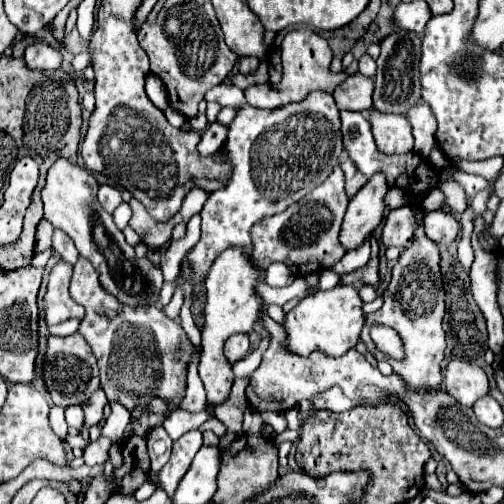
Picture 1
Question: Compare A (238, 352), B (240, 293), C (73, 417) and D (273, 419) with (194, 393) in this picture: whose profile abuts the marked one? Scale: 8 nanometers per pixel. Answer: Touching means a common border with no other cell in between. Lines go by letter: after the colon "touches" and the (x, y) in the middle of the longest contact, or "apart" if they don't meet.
A: apart
B: touches (201, 380)
C: apart
D: apart

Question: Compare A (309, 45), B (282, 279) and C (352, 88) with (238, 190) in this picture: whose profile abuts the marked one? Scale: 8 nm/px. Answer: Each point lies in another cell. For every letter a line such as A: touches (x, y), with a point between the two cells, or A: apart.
A: touches (282, 105)
B: touches (277, 287)
C: touches (335, 102)

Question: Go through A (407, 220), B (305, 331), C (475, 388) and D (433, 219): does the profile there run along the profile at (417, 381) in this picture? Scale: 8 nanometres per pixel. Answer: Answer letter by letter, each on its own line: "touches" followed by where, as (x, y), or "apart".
A: touches (414, 236)
B: touches (363, 326)
C: touches (442, 373)
D: touches (427, 235)

